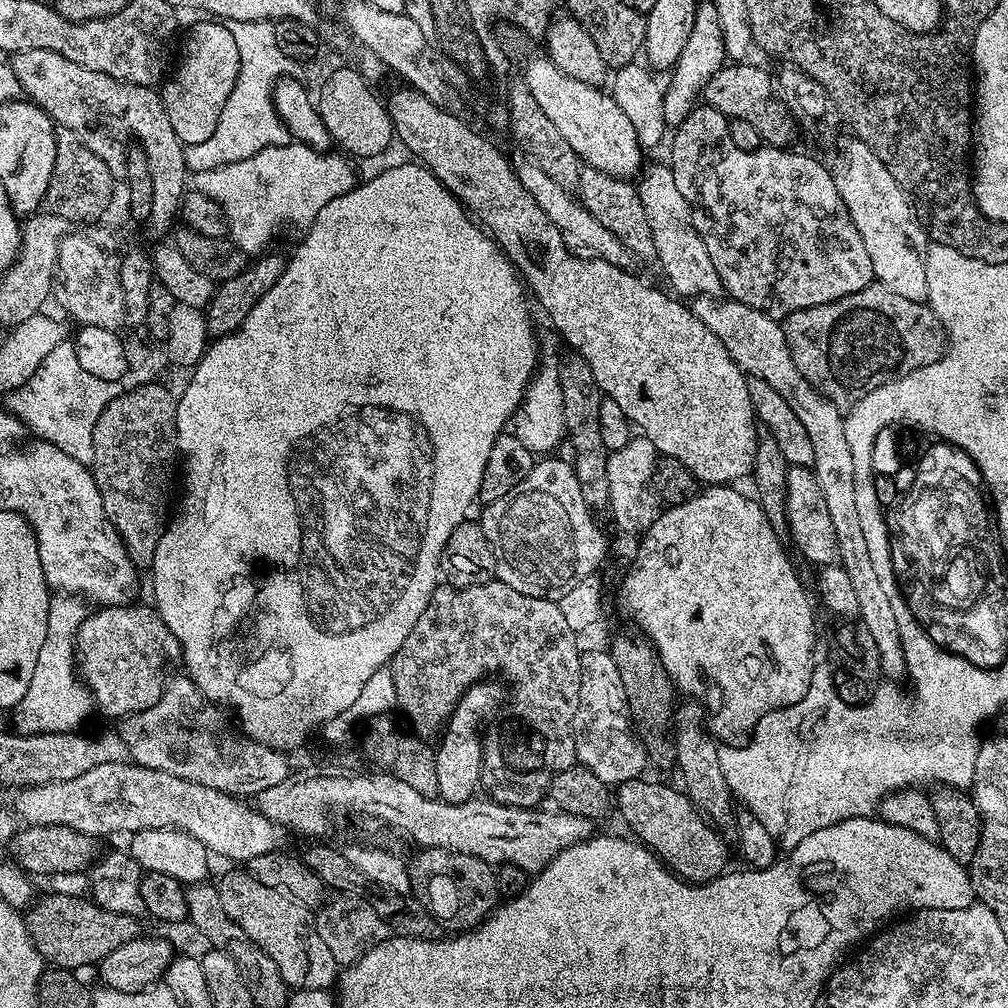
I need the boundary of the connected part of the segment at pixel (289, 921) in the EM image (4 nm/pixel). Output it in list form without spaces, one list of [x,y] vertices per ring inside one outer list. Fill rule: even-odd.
[[[248,870],[226,873],[221,880],[218,880],[218,887],[222,898],[222,907],[226,910],[226,914],[238,926],[242,926],[242,930],[246,932],[253,943],[274,960],[275,965],[278,966],[278,970],[281,972],[282,979],[284,979],[289,989],[319,988],[328,990],[335,985],[338,979],[338,965],[334,960],[334,955],[330,954],[329,947],[322,942],[321,935],[318,934],[316,917],[311,907],[300,904],[284,891],[264,886]]]

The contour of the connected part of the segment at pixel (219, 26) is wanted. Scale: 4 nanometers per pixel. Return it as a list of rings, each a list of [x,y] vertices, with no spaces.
[[[208,18],[196,23],[186,34],[178,66],[173,69],[173,78],[169,77],[162,86],[162,103],[168,114],[176,136],[184,146],[206,142],[214,134],[219,115],[226,101],[235,95],[236,82],[241,77],[241,59],[238,46],[225,23]]]

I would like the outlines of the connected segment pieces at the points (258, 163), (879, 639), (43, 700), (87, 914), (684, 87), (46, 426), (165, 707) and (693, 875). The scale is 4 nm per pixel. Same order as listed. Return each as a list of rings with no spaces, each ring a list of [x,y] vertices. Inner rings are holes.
[[[289,142],[258,150],[258,154],[250,158],[242,158],[242,162],[230,162],[214,170],[191,173],[190,184],[195,191],[214,198],[214,202],[224,208],[228,216],[228,236],[239,243],[245,257],[255,258],[267,249],[264,247],[271,242],[275,232],[280,232],[283,228],[307,230],[314,218],[318,218],[318,210],[322,210],[326,202],[334,202],[334,198],[351,192],[356,187],[358,177],[352,173],[351,166],[347,164],[349,161],[343,155],[332,155],[331,151],[319,152],[306,144]]]
[[[697,296],[691,301],[691,310],[704,325],[726,346],[730,358],[734,358],[736,365],[743,370],[744,375],[749,378],[762,378],[762,382],[770,382],[786,402],[790,402],[790,410],[798,414],[802,426],[806,426],[806,434],[810,434],[810,442],[814,446],[814,462],[810,466],[818,478],[818,484],[822,486],[822,496],[826,498],[826,508],[830,510],[830,522],[834,524],[834,538],[838,542],[840,551],[839,564],[846,570],[850,586],[854,586],[854,594],[858,597],[860,615],[858,620],[863,623],[867,630],[870,630],[871,637],[877,643],[878,658],[880,659],[880,672],[888,678],[900,678],[907,673],[906,658],[902,650],[902,642],[898,638],[898,621],[894,618],[894,606],[886,598],[882,591],[882,585],[878,582],[878,574],[874,571],[866,547],[866,532],[858,518],[858,505],[854,495],[854,461],[850,455],[850,442],[848,441],[848,429],[846,427],[846,416],[841,409],[830,403],[814,385],[794,366],[794,358],[788,349],[786,334],[783,327],[772,317],[762,314],[758,309],[746,306],[742,302],[731,298],[713,299],[711,296]]]
[[[71,594],[53,595],[50,602],[50,618],[46,622],[46,638],[42,641],[42,650],[38,653],[38,663],[34,666],[34,675],[22,702],[11,709],[11,727],[26,734],[43,732],[75,732],[94,712],[94,701],[88,687],[78,675],[78,661],[74,651],[74,641],[84,619],[89,616],[90,608],[81,597]]]
[[[49,891],[47,895],[41,900],[40,897],[33,899],[26,912],[26,923],[29,936],[38,950],[38,954],[53,968],[81,970],[80,968],[88,968],[91,964],[92,967],[99,965],[100,961],[106,958],[106,954],[118,950],[118,946],[126,946],[126,942],[130,942],[142,934],[141,921],[137,917],[114,914],[110,910],[98,906],[95,900],[87,895],[71,896],[69,892],[53,891]]]
[[[700,2],[696,5],[694,28],[687,40],[682,54],[678,54],[678,62],[670,69],[672,76],[666,80],[666,91],[662,102],[662,114],[665,125],[675,126],[681,124],[685,118],[697,107],[698,99],[704,87],[726,67],[724,43],[722,42],[722,26],[718,26],[718,10],[710,2]]]
[[[65,340],[54,346],[38,369],[22,386],[2,398],[2,406],[18,417],[25,427],[45,443],[57,446],[75,461],[90,466],[94,458],[93,432],[102,410],[118,392],[115,381],[105,381],[89,374],[77,362],[76,345]]]
[[[187,674],[173,675],[168,685],[164,687],[162,698],[154,706],[123,717],[119,724],[118,731],[122,742],[126,746],[128,756],[135,763],[177,775],[178,778],[201,786],[228,792],[232,796],[255,798],[262,790],[270,790],[270,786],[278,786],[278,782],[289,779],[290,776],[289,757],[285,753],[246,735],[223,707],[216,705],[213,700],[206,699],[200,693],[198,686],[194,686],[194,682]]]
[[[648,778],[628,780],[615,789],[614,804],[628,823],[627,831],[652,849],[681,881],[707,884],[729,867],[728,848],[720,837],[723,835],[704,819],[691,798],[679,787],[651,784]]]

